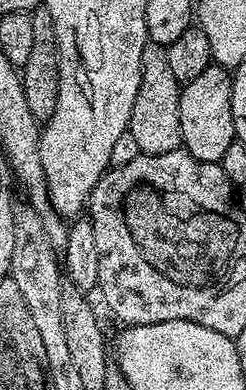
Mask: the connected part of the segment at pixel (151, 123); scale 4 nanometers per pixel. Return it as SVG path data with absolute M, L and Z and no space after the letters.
M149 43L141 51L141 87L137 87L137 99L133 99L133 115L128 130L137 139L137 147L143 155L165 155L180 148L181 135L181 83L169 68L169 55L165 45Z

